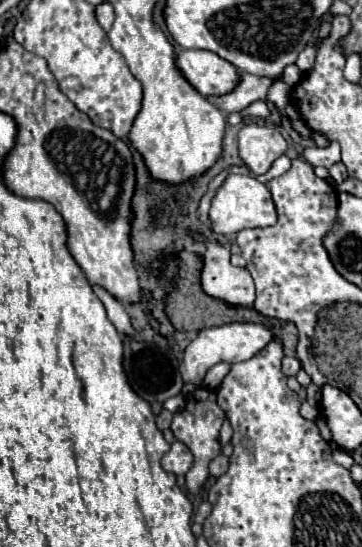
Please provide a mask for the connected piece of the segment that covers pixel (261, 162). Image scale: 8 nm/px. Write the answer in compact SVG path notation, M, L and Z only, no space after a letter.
M249 123L239 131L237 141L241 161L255 173L263 175L269 171L273 161L281 157L287 149L287 141L273 127L263 127Z

